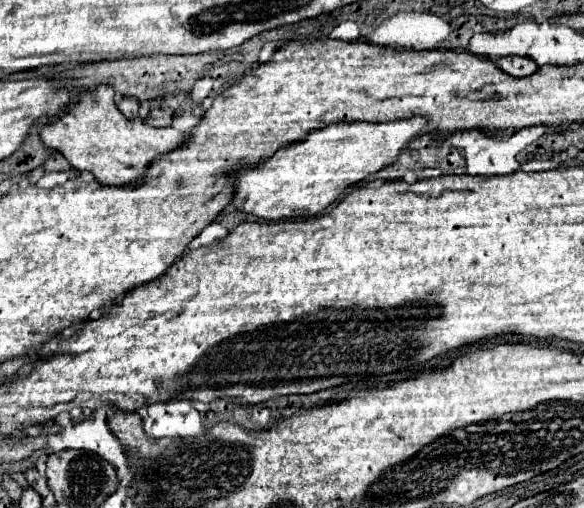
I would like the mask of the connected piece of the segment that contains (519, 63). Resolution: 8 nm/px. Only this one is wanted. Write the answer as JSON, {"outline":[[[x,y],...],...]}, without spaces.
{"outline":[[[505,56],[499,58],[499,68],[511,76],[531,76],[539,66],[531,58],[521,58],[521,56]]]}

